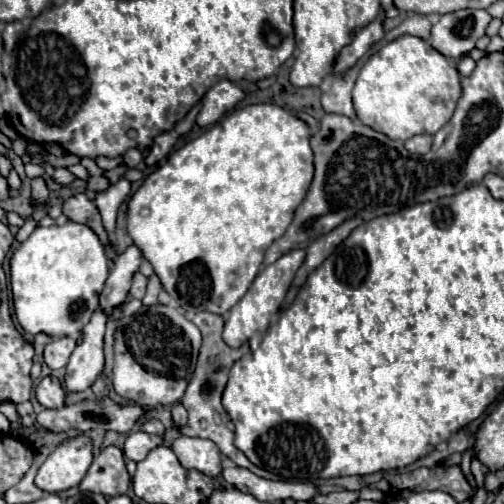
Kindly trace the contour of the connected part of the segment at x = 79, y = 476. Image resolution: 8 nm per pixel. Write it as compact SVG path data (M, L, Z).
M85 434L59 444L41 464L35 484L45 492L63 492L79 486L93 460L93 446Z

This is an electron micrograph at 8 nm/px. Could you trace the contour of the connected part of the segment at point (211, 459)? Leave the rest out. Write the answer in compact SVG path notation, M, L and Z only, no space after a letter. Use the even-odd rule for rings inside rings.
M179 436L171 448L183 468L199 470L211 478L221 476L221 470L223 470L221 468L221 452L211 440Z

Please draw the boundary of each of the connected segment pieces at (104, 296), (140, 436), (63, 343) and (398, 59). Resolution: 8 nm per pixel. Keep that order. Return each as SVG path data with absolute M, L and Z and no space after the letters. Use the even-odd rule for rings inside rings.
M131 244L123 254L115 258L115 266L111 266L111 274L99 298L99 304L105 312L109 312L113 306L119 306L125 300L131 288L133 274L139 272L141 262L143 262L143 254L135 244Z
M133 432L129 434L127 442L125 442L125 448L123 448L123 454L129 458L129 460L143 460L147 458L147 454L161 446L163 444L163 438L157 436L157 434L145 434L145 432Z
M59 338L59 340L53 340L51 344L47 344L45 346L45 362L47 362L47 366L53 368L53 370L65 368L73 348L75 348L73 338Z
M399 36L375 52L359 72L353 90L357 118L395 140L435 134L449 122L461 98L461 76L453 62L417 36Z

